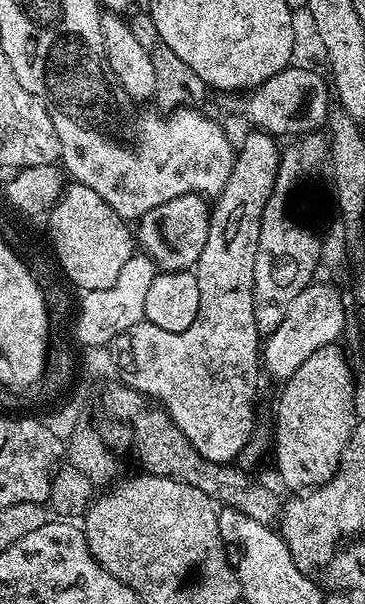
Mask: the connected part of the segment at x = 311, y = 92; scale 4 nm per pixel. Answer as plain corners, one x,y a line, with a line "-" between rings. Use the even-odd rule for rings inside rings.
290,65
286,70
277,72
277,76
269,76
265,84
255,90
246,91
239,102
239,110
252,123
252,127
266,130
276,136
282,134
299,134
307,136
320,126
326,127
329,100
329,82
317,72
318,69

